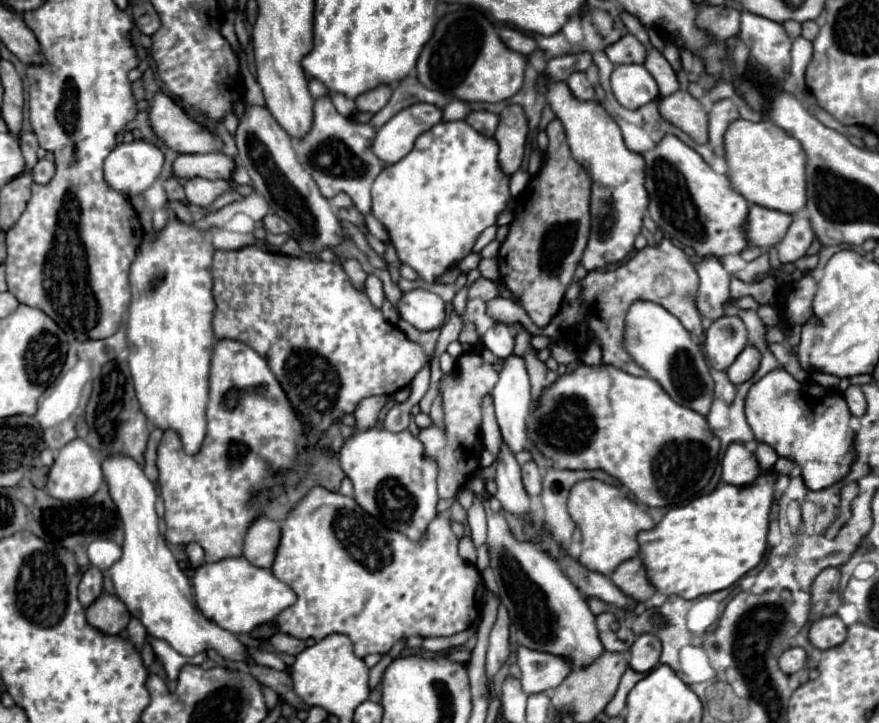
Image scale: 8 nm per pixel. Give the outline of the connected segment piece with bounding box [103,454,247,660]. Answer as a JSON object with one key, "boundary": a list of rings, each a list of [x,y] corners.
{"boundary":[[[123,454],[105,456],[103,474],[109,486],[111,500],[115,502],[125,528],[123,558],[109,568],[109,576],[119,600],[123,600],[131,616],[143,622],[149,636],[169,642],[183,656],[193,656],[197,652],[213,648],[227,660],[243,660],[247,656],[247,650],[237,640],[237,636],[209,622],[193,604],[189,580],[179,570],[171,550],[165,544],[165,538],[157,532],[157,492],[153,482],[143,474],[141,464]]]}

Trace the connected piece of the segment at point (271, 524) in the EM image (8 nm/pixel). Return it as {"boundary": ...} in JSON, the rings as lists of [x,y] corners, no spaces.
{"boundary":[[[259,516],[245,536],[243,556],[259,568],[271,568],[271,564],[275,562],[275,552],[279,548],[279,536],[279,522],[267,516]]]}

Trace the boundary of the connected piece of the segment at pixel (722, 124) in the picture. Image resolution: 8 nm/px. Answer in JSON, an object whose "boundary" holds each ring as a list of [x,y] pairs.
{"boundary":[[[725,98],[713,104],[711,112],[709,112],[709,142],[715,150],[717,156],[723,158],[723,136],[729,128],[731,122],[735,122],[739,118],[739,110],[735,100]]]}

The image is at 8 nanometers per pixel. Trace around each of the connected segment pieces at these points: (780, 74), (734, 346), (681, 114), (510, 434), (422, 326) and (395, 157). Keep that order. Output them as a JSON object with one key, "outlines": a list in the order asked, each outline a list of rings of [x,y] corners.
{"outlines":[[[[741,12],[741,40],[751,50],[751,60],[767,70],[773,78],[783,80],[789,72],[791,38],[783,24],[769,18]]],[[[723,316],[705,332],[707,362],[715,370],[727,370],[747,344],[747,328],[739,316]]],[[[679,90],[667,98],[659,98],[661,116],[689,134],[697,144],[707,142],[707,112],[703,104],[687,90]]],[[[509,356],[499,372],[499,382],[493,388],[493,402],[495,402],[495,416],[497,424],[501,428],[505,444],[511,448],[513,454],[523,452],[527,446],[527,416],[529,416],[529,404],[531,404],[531,392],[529,392],[529,376],[525,370],[525,360],[521,356]]],[[[415,288],[403,292],[399,300],[399,314],[417,330],[433,330],[439,328],[445,320],[445,302],[435,292]]],[[[413,104],[397,112],[383,128],[377,130],[373,152],[385,162],[395,164],[413,150],[415,140],[441,122],[441,110],[433,104]]]]}

